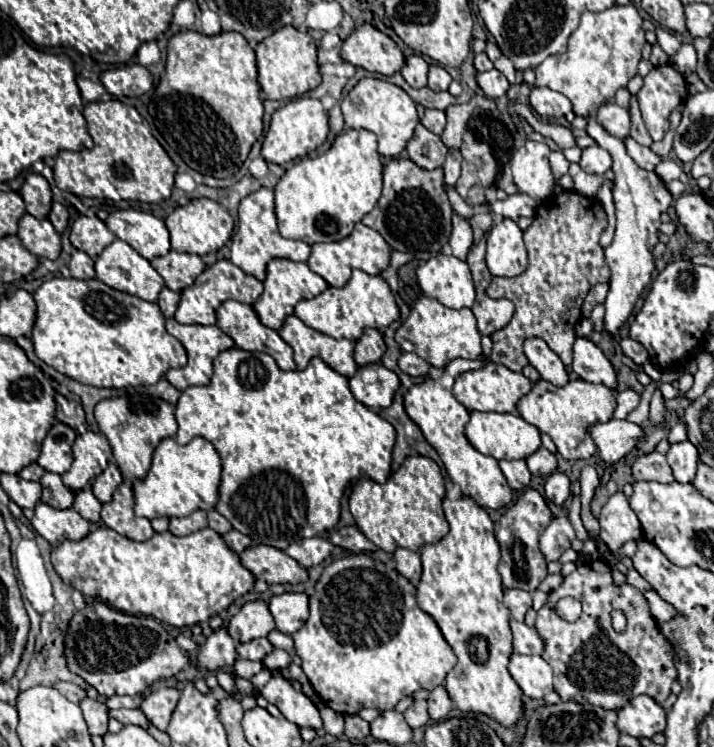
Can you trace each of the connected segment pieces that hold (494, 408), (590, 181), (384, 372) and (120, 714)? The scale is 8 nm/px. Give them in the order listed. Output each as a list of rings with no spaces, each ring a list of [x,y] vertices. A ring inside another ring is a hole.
[[[491,360],[485,362],[485,366],[481,370],[473,370],[473,372],[463,372],[455,378],[455,386],[453,386],[453,396],[469,410],[479,410],[479,412],[509,412],[515,414],[515,406],[519,402],[519,398],[523,398],[525,394],[529,394],[531,390],[531,382],[523,376],[517,374],[501,364],[493,364]]]
[[[571,164],[569,166],[569,176],[573,178],[575,182],[575,190],[587,198],[593,198],[599,190],[599,186],[603,184],[603,176],[597,176],[597,174],[587,174],[581,170],[579,164]]]
[[[369,364],[359,368],[353,378],[349,378],[353,396],[367,408],[379,412],[391,406],[395,390],[399,390],[399,378],[385,366]]]
[[[127,708],[127,710],[109,710],[109,716],[119,720],[121,724],[135,724],[141,726],[143,730],[149,728],[149,720],[145,718],[145,714],[141,712],[141,708]]]

